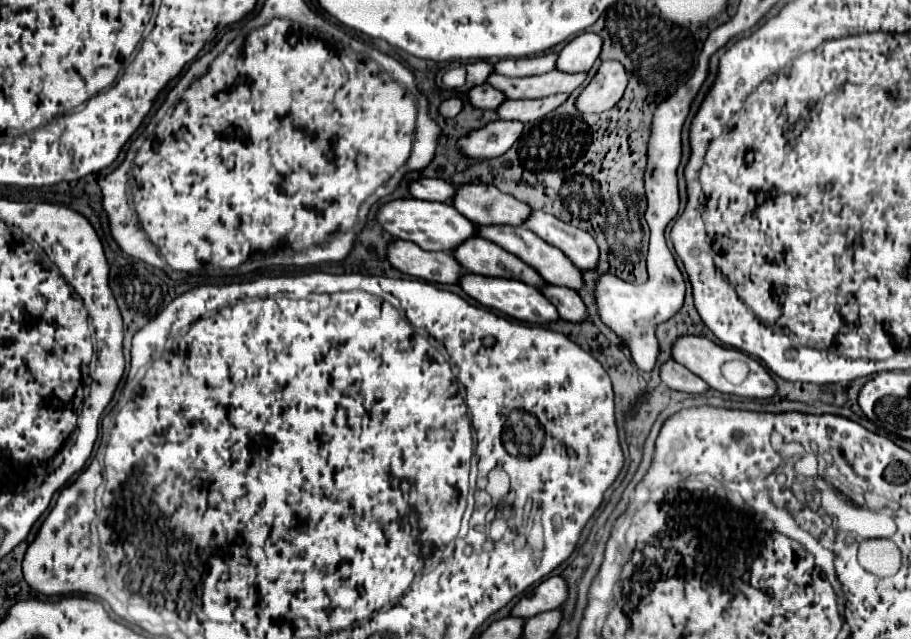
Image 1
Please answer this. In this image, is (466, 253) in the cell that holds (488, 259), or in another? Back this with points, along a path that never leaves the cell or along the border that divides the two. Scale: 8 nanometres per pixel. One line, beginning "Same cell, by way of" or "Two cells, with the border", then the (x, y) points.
Same cell, by way of (477, 256)

